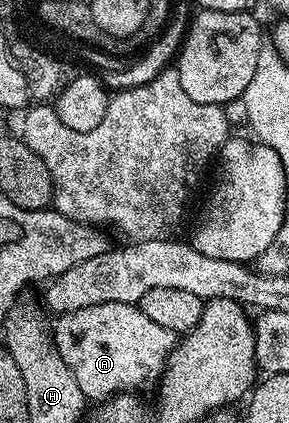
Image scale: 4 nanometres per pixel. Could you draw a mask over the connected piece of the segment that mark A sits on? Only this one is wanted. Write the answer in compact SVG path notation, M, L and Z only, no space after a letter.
M128 302L119 304L91 304L91 308L79 308L56 319L51 333L63 356L63 364L71 368L71 376L86 399L104 400L114 394L133 392L136 386L160 379L165 362L179 341L178 335L167 328L154 324L143 316L140 305Z

